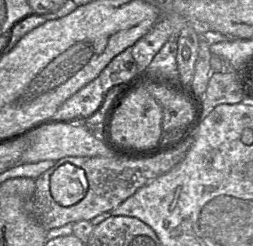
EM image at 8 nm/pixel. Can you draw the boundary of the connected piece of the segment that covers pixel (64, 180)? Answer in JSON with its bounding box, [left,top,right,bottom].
[50,163,88,207]

